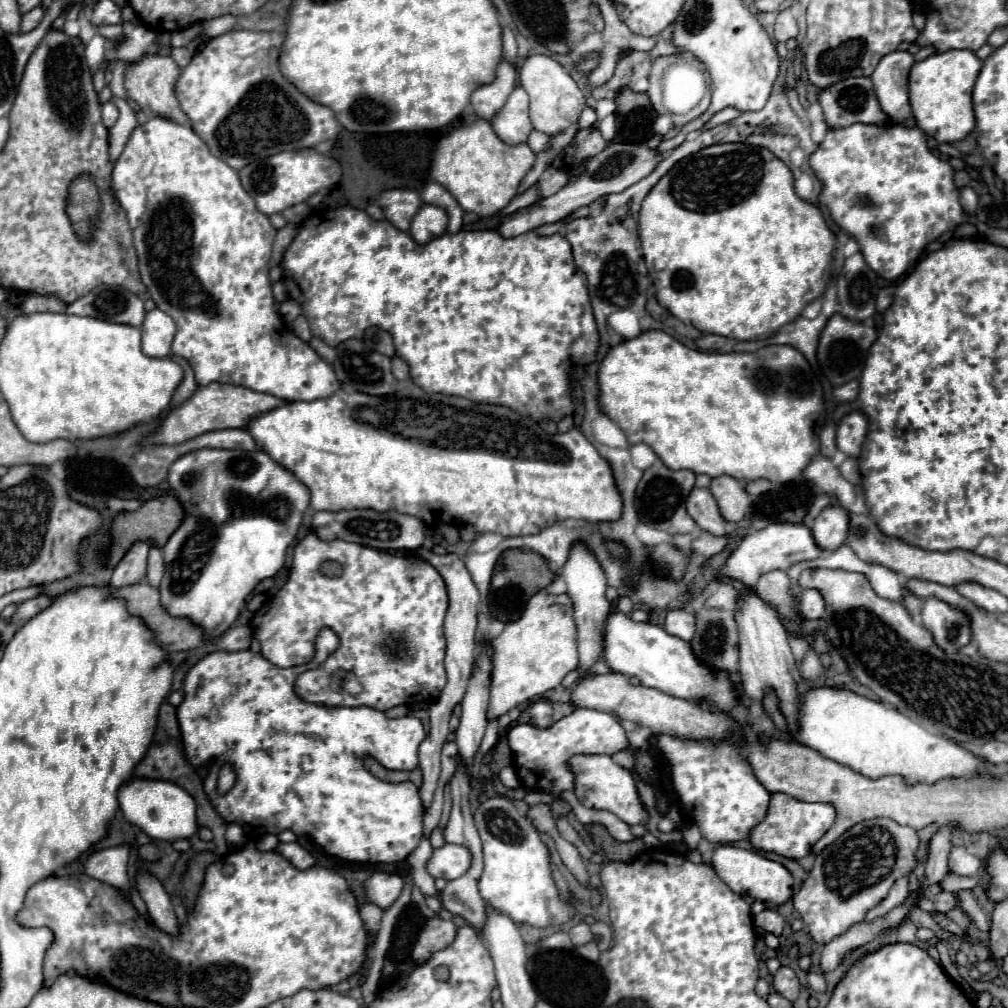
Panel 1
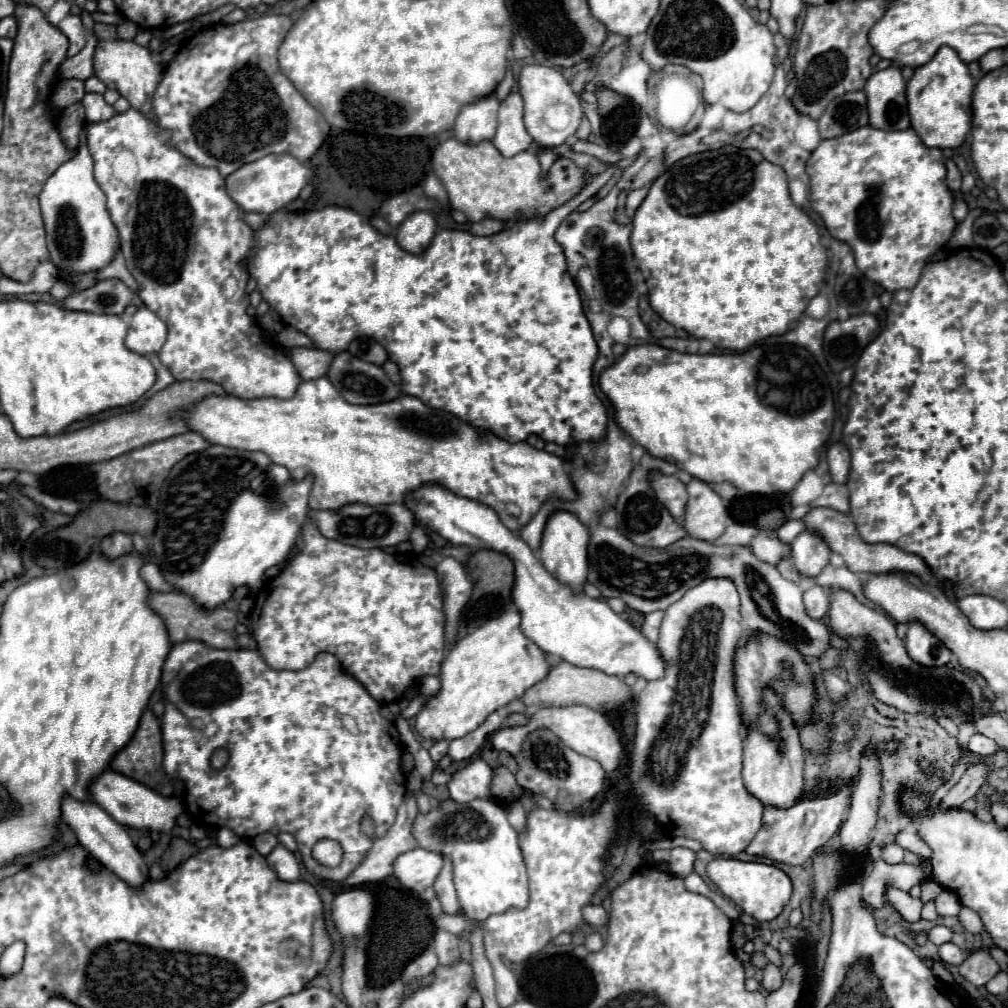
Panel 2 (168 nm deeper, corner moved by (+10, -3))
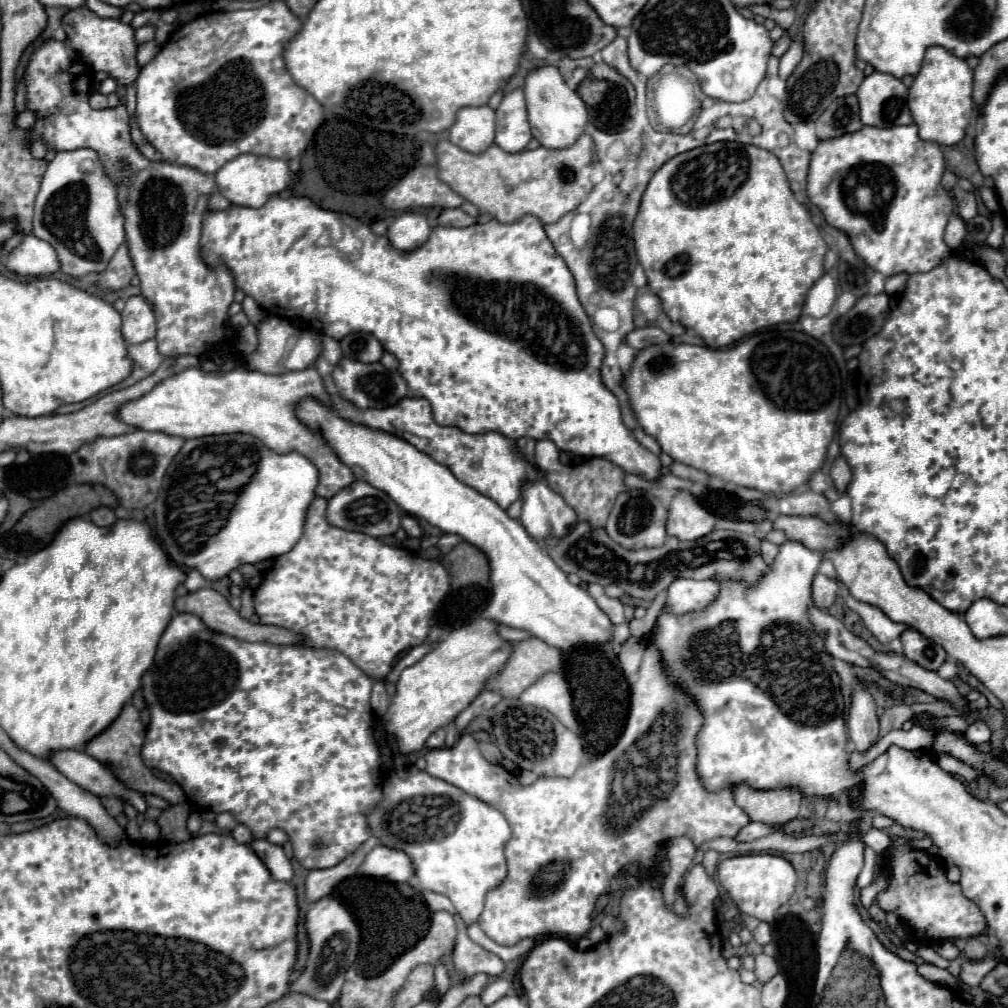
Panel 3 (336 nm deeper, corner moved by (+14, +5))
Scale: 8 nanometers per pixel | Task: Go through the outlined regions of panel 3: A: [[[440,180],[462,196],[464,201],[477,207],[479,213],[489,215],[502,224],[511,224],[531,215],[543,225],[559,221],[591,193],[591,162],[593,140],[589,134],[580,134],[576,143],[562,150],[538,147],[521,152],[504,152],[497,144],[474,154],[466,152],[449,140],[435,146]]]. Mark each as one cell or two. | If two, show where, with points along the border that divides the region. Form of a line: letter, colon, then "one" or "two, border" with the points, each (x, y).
A: one

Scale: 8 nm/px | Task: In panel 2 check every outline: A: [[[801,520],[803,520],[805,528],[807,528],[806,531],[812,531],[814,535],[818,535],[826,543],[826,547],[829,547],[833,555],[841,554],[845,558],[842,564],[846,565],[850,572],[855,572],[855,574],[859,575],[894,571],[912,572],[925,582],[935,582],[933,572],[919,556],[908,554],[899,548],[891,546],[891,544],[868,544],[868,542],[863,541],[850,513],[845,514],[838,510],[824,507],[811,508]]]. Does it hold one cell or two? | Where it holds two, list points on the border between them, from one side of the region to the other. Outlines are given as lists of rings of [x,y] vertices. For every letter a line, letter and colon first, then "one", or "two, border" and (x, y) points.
A: one

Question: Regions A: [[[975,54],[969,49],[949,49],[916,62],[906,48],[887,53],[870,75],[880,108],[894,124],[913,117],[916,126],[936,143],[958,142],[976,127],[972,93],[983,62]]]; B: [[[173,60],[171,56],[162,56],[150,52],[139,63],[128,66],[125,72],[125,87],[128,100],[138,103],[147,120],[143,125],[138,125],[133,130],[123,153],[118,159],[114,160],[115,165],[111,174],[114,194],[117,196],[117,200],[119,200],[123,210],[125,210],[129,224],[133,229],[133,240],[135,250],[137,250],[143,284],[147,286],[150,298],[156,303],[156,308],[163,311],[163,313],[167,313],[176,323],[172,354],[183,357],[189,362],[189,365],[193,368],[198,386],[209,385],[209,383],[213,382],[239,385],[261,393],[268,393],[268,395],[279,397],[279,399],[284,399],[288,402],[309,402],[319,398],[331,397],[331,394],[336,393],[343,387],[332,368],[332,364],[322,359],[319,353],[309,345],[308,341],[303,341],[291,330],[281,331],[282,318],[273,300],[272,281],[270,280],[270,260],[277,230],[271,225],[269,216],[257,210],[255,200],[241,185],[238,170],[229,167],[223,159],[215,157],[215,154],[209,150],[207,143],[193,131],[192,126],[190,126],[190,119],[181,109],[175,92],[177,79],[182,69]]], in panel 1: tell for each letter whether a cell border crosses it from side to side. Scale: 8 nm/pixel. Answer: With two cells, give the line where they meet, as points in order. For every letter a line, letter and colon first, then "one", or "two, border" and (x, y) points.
A: two, border (915, 61), (910, 67), (907, 80), (907, 97), (912, 116)
B: two, border (147, 119), (152, 116), (162, 116), (181, 124), (189, 124)

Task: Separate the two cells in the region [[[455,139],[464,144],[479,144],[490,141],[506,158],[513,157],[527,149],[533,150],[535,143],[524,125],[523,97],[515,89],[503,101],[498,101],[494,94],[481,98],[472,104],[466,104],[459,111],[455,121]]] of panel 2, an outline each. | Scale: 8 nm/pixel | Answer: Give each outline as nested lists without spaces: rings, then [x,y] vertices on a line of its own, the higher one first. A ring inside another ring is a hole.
[[[516,89],[500,102],[497,131],[490,142],[506,158],[535,146],[524,125],[523,97]]]
[[[494,94],[466,104],[455,121],[455,139],[464,144],[491,141],[497,131],[499,106]]]

